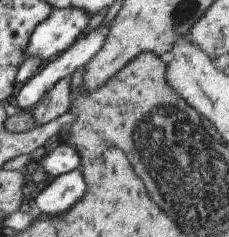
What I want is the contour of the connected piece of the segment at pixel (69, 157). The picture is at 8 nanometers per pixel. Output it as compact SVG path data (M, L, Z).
M62 142L55 149L42 150L36 161L39 168L51 178L79 168L79 155L67 142Z

